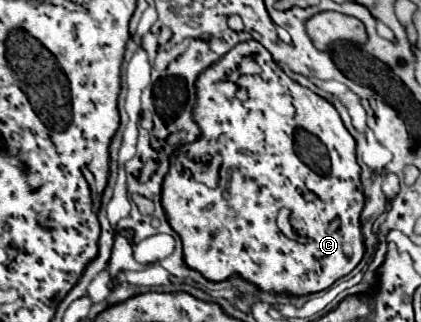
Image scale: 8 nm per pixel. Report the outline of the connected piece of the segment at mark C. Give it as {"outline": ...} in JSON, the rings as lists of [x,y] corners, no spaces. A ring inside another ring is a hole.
{"outline":[[[257,40],[237,44],[215,64],[207,66],[199,74],[195,88],[197,102],[193,106],[193,120],[199,126],[201,136],[193,144],[189,144],[189,150],[193,150],[193,156],[197,156],[197,160],[205,160],[219,150],[223,156],[223,164],[219,170],[221,180],[217,188],[195,182],[193,174],[187,168],[169,170],[163,180],[161,206],[171,228],[181,236],[185,264],[191,270],[201,272],[211,282],[223,282],[231,276],[239,276],[269,294],[297,298],[331,288],[339,278],[347,276],[365,256],[365,240],[361,234],[361,212],[365,206],[365,194],[361,186],[361,166],[357,162],[357,144],[345,128],[335,106],[313,90],[291,80],[283,72],[283,68],[271,58],[269,50],[263,48]],[[253,56],[265,58],[259,72],[255,72],[257,76],[247,76],[245,64],[251,64]],[[297,128],[315,134],[327,146],[331,158],[329,176],[315,174],[299,160],[293,148],[293,132]],[[291,206],[297,206],[297,216],[295,210],[291,216],[291,220],[295,222],[293,230],[297,234],[297,240],[289,240],[275,224],[277,212]],[[213,230],[217,232],[215,238],[211,238]]]}

